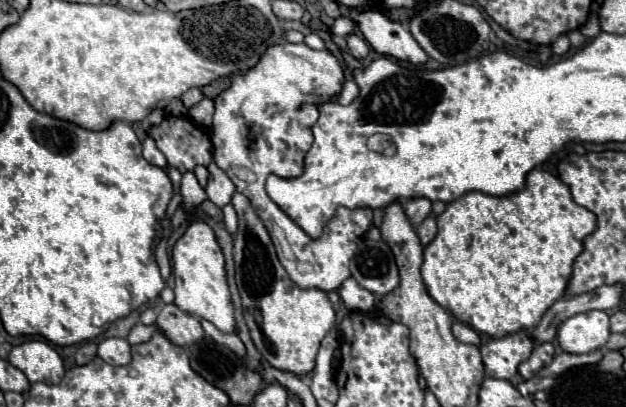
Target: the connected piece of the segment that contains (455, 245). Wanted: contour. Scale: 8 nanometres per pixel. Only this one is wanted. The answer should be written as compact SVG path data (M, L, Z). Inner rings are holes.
M533 169L529 175L527 175L527 181L525 181L525 187L521 191L515 191L511 195L505 195L505 197L489 197L485 193L479 193L479 191L473 191L473 193L467 193L451 203L447 203L447 209L437 217L437 237L423 249L423 267L421 267L421 275L423 275L423 283L427 287L427 293L443 307L447 309L449 313L453 313L457 317L457 321L473 327L475 331L483 333L483 335L489 335L489 337L505 337L505 335L511 335L519 329L529 329L529 327L535 327L539 321L541 321L541 315L557 301L563 297L565 293L565 285L571 277L571 271L573 271L573 261L575 257L581 253L583 249L583 237L587 237L589 233L593 233L595 229L595 215L591 211L587 211L585 207L579 207L573 197L571 197L571 191L569 187L555 175L547 173L547 171L541 171L541 169Z

